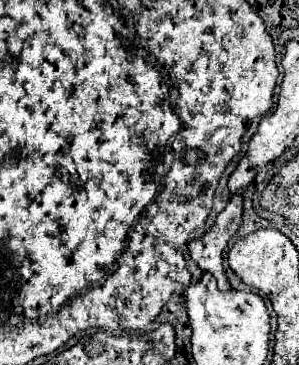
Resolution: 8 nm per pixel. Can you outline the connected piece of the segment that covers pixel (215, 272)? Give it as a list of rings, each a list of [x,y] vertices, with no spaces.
[[[243,191],[231,197],[227,207],[217,215],[211,231],[207,231],[201,239],[187,243],[191,259],[203,271],[211,273],[217,279],[221,291],[231,289],[227,275],[225,275],[225,269],[223,269],[223,249],[227,247],[231,235],[241,225],[241,209],[243,209]]]

